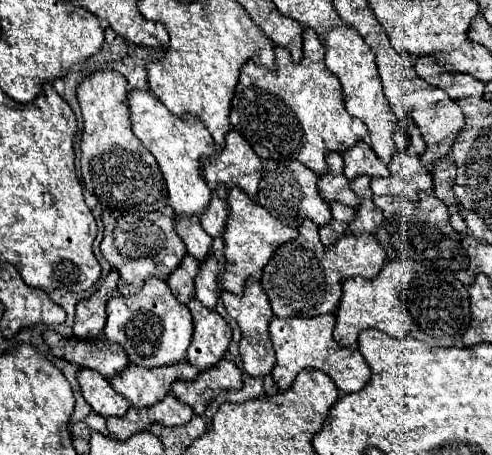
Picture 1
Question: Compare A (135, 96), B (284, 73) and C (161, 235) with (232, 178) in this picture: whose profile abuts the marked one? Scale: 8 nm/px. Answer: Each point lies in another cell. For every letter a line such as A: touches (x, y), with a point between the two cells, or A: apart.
A: touches (201, 166)
B: touches (247, 143)
C: apart

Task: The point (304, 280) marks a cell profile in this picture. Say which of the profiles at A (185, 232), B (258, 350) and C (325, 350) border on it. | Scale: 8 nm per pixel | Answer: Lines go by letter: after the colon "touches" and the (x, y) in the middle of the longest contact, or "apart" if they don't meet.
A: apart
B: touches (267, 297)
C: touches (303, 316)

